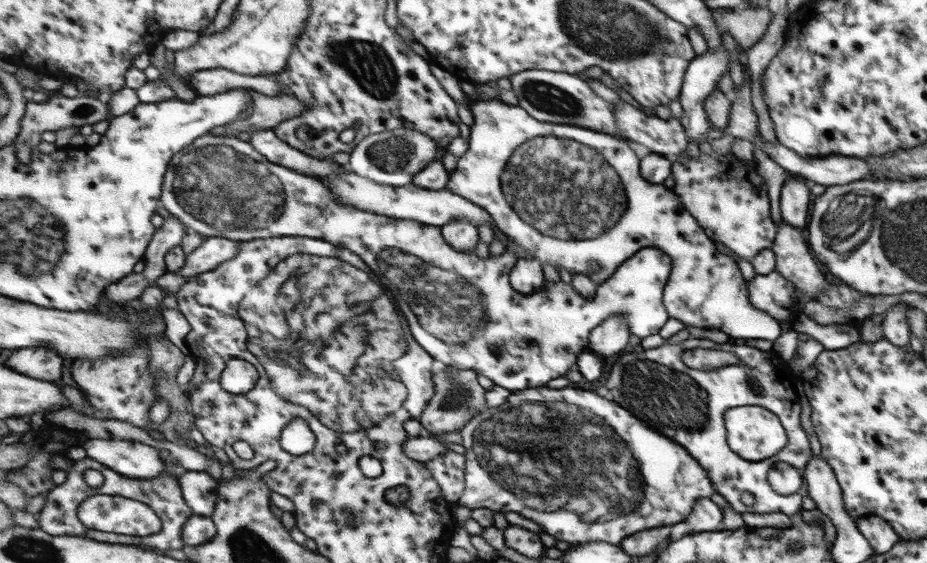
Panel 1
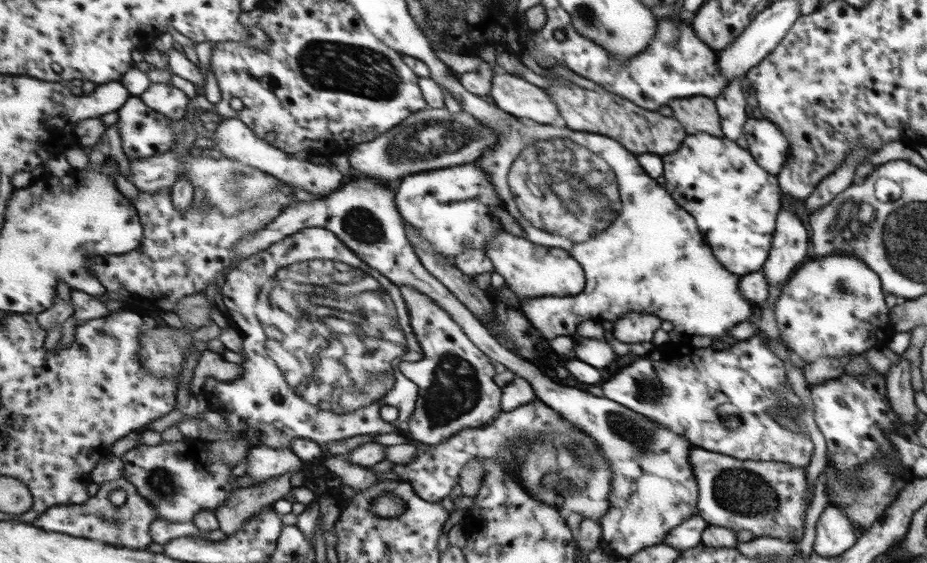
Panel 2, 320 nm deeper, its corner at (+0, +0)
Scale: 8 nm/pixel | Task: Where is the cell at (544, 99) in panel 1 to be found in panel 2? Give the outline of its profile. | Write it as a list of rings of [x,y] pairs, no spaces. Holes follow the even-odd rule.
[[[495,75],[490,96],[499,108],[519,119],[553,124],[560,115],[548,92],[519,75]]]

